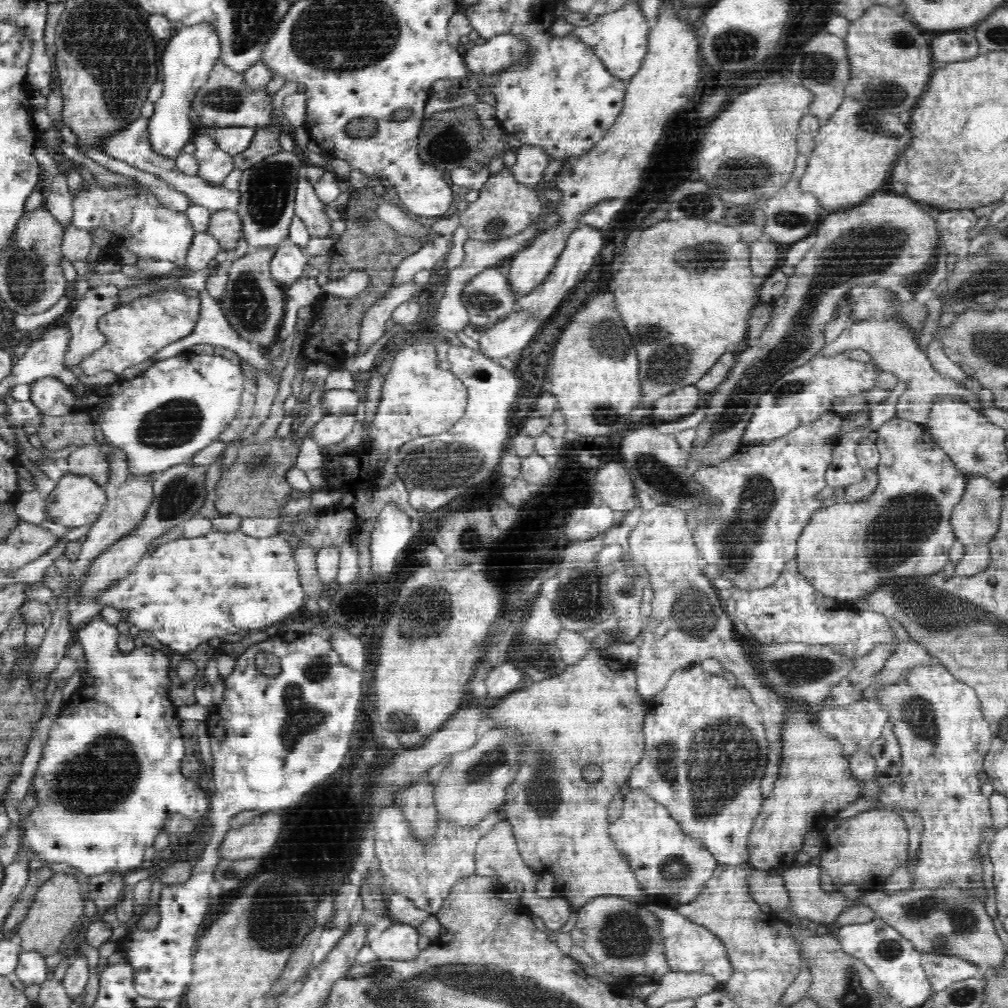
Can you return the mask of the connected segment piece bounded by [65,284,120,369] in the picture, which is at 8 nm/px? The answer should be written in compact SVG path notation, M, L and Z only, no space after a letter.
M100 284L89 287L84 298L78 301L68 326L72 336L65 368L78 367L88 354L104 347L107 336L98 330L98 323L105 314L118 308L119 292L114 284Z

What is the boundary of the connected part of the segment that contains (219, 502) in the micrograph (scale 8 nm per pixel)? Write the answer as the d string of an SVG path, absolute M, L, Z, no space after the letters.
M272 436L266 444L250 443L240 448L238 456L234 464L228 468L228 470L222 471L220 480L215 485L215 490L212 492L212 499L216 509L220 511L220 514L234 513L241 518L278 518L282 515L282 508L290 500L290 494L296 492L296 488L286 482L287 470L296 464L296 457L298 456L299 448L290 441L288 437L285 439L278 439Z

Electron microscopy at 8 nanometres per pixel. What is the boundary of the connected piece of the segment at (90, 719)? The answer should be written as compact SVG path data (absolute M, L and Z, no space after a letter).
M101 613L79 627L78 642L84 648L84 674L88 674L88 678L92 678L92 682L81 683L75 693L63 702L57 718L49 729L46 746L43 746L41 754L42 760L38 762L38 772L35 772L36 778L34 778L34 788L36 788L36 796L38 796L40 804L30 814L30 818L26 820L26 834L24 834L26 848L24 850L34 850L34 852L42 854L46 864L64 863L72 865L86 877L93 877L109 871L120 873L136 871L144 862L145 850L154 845L156 837L163 830L168 815L177 812L183 814L194 824L198 824L208 814L210 797L204 793L201 787L194 784L190 777L184 776L182 773L185 742L181 735L180 718L176 715L176 707L173 706L169 698L168 669L170 668L170 661L168 649L156 650L154 646L139 644L134 647L134 650L128 650L128 654L124 654L124 650L120 650L120 646L116 644L118 642L118 628L114 624L109 624Z

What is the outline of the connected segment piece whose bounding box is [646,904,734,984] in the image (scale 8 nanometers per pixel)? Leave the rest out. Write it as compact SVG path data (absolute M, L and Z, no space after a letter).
M650 904L650 906L646 905L646 911L651 912L658 919L660 942L665 948L665 955L672 971L700 972L704 975L712 975L719 984L732 978L734 969L732 969L726 947L711 930L688 920L676 909Z

